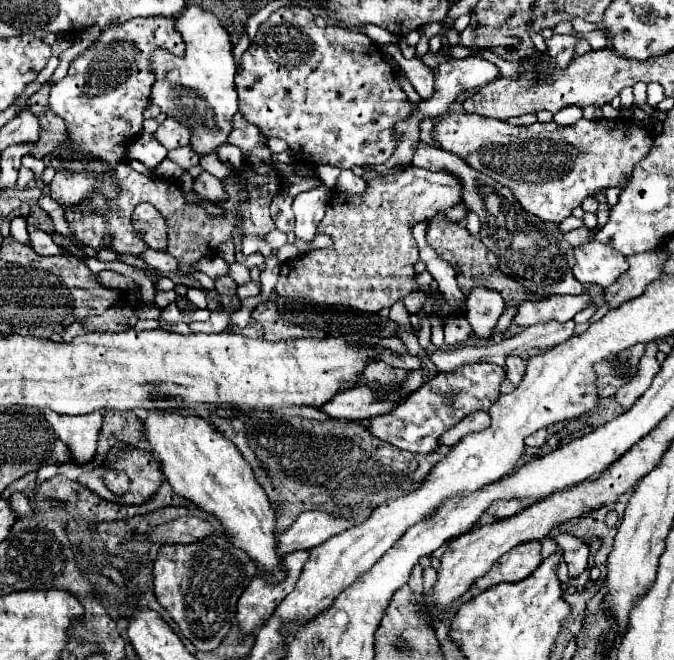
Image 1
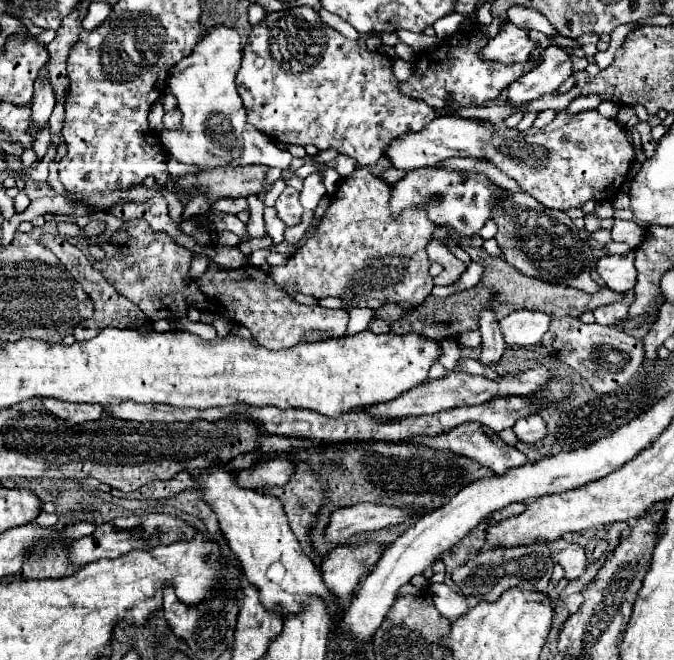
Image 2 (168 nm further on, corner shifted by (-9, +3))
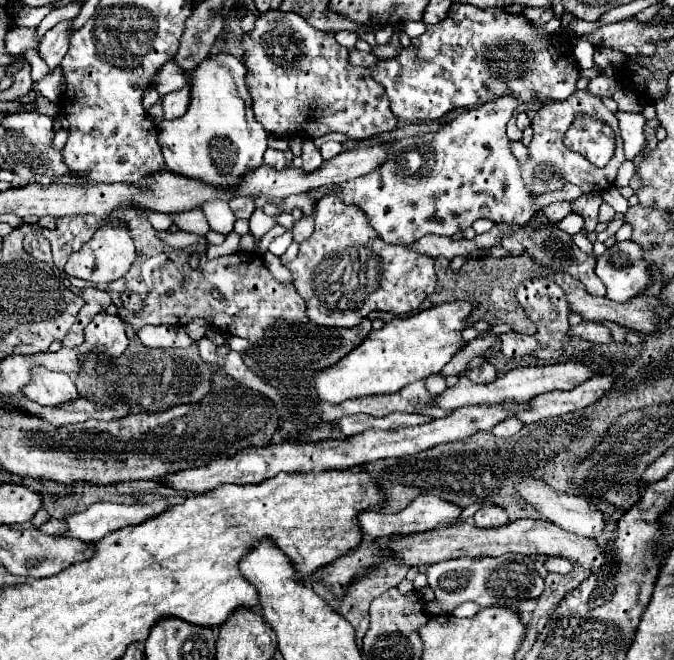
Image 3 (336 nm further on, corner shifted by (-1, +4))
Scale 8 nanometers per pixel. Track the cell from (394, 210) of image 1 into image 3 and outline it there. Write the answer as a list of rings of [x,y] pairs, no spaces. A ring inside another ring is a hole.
[[[327,194],[315,206],[315,232],[307,242],[301,244],[299,254],[287,264],[293,284],[301,298],[307,304],[307,316],[319,326],[335,326],[349,328],[357,326],[369,312],[383,310],[395,316],[411,314],[421,306],[421,302],[435,288],[435,268],[433,258],[421,256],[407,246],[393,246],[381,242],[373,228],[365,222],[365,214],[355,206],[345,206],[341,198]]]

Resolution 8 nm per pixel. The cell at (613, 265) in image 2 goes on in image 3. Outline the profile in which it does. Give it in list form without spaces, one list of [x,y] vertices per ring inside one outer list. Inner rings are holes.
[[[617,242],[597,256],[595,274],[607,286],[607,298],[613,302],[627,302],[639,296],[651,282],[651,272],[647,270],[645,250],[631,242]]]

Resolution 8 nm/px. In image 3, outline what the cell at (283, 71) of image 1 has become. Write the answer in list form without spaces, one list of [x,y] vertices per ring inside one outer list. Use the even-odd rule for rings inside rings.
[[[281,10],[261,14],[255,22],[255,30],[251,34],[243,34],[241,46],[245,52],[243,62],[253,74],[253,114],[267,132],[293,134],[305,128],[305,136],[313,138],[327,132],[341,132],[351,140],[367,140],[397,126],[397,118],[393,118],[393,112],[389,110],[385,90],[381,90],[379,82],[373,82],[373,78],[369,78],[369,70],[351,66],[347,62],[349,50],[339,46],[333,34],[321,34],[319,30],[313,30],[313,26],[309,26],[299,14]]]

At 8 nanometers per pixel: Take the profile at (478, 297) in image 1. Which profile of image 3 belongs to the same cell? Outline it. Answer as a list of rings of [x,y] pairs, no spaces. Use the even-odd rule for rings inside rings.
[[[485,362],[485,364],[479,366],[479,368],[467,370],[465,376],[467,376],[471,382],[475,382],[475,384],[487,384],[487,382],[493,382],[493,380],[497,378],[497,370],[495,370],[495,366],[493,366],[491,362]]]

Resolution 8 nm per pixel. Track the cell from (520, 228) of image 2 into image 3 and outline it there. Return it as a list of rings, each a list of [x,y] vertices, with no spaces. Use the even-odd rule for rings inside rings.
[[[541,226],[539,230],[529,230],[529,228],[521,228],[517,230],[515,234],[507,236],[501,240],[501,246],[511,252],[513,256],[519,256],[519,254],[529,254],[535,262],[547,266],[547,268],[553,268],[553,270],[565,270],[567,274],[573,274],[575,278],[579,278],[585,288],[589,290],[589,294],[593,296],[605,296],[605,286],[603,282],[597,278],[595,274],[595,256],[589,256],[585,252],[581,252],[573,242],[571,242],[571,236],[565,234],[563,230],[559,230],[557,226]]]

